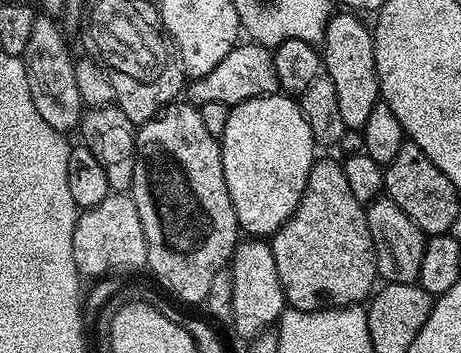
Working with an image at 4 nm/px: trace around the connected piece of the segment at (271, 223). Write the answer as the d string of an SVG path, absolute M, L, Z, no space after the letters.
M286 93L262 95L230 108L225 121L225 133L218 136L221 165L225 173L225 185L233 201L235 216L240 228L251 237L270 237L295 212L305 185L309 181L311 166L317 158L317 144L305 121L298 102Z

